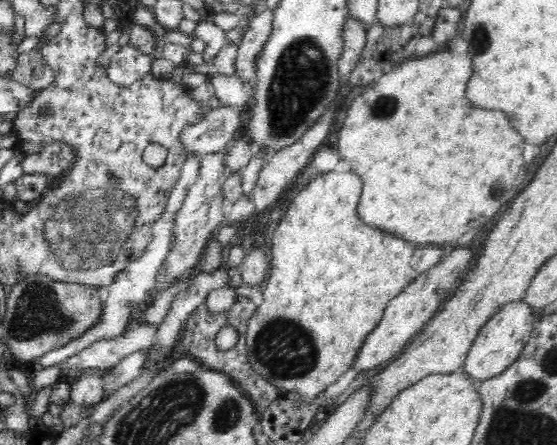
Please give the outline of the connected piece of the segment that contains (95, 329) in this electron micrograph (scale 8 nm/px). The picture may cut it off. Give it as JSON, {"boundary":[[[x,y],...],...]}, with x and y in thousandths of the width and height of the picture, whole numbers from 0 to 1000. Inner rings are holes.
{"boundary":[[[339,351],[334,357],[321,409],[314,416],[312,427],[307,429],[305,454],[298,463],[298,472],[291,476],[289,492],[284,494],[282,503],[276,503],[275,537],[269,544],[269,553],[262,557],[262,566],[255,578],[250,578],[248,584],[226,602],[226,611],[214,611],[212,620],[206,620],[201,638],[194,643],[197,647],[194,667],[187,676],[181,676],[181,690],[178,692],[181,699],[178,701],[174,721],[163,728],[145,753],[118,766],[106,780],[83,789],[74,802],[63,807],[59,816],[66,829],[108,818],[118,804],[136,800],[144,787],[151,787],[162,773],[169,773],[169,769],[176,769],[178,764],[206,762],[228,739],[228,728],[242,703],[241,692],[257,688],[266,672],[268,656],[276,649],[278,627],[287,598],[294,596],[302,571],[305,571],[303,530],[309,521],[309,508],[312,508],[312,490],[316,490],[316,479],[325,470],[341,418],[346,418],[348,409],[355,404],[359,375],[361,353]]]}

